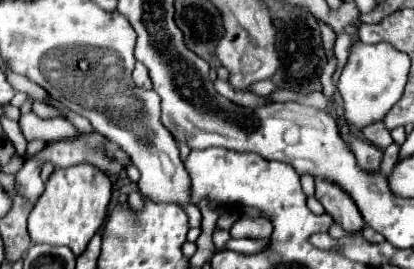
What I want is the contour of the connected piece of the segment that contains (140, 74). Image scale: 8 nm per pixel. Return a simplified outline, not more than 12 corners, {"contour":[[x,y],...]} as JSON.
{"contour":[[136,64],[132,78],[136,86],[152,88],[148,68],[144,64]]}

